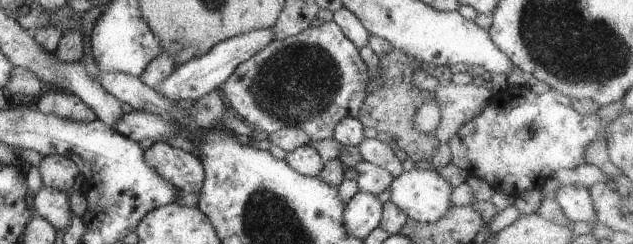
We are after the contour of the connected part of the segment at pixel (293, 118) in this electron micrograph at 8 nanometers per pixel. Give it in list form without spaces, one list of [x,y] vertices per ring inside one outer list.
[[[333,21],[323,22],[317,27],[309,26],[299,35],[271,41],[259,53],[241,63],[227,82],[223,82],[221,92],[230,111],[255,129],[271,134],[295,127],[307,133],[311,141],[333,138],[334,129],[342,119],[358,117],[363,100],[368,95],[365,87],[369,83],[369,67],[359,57],[359,51]]]

